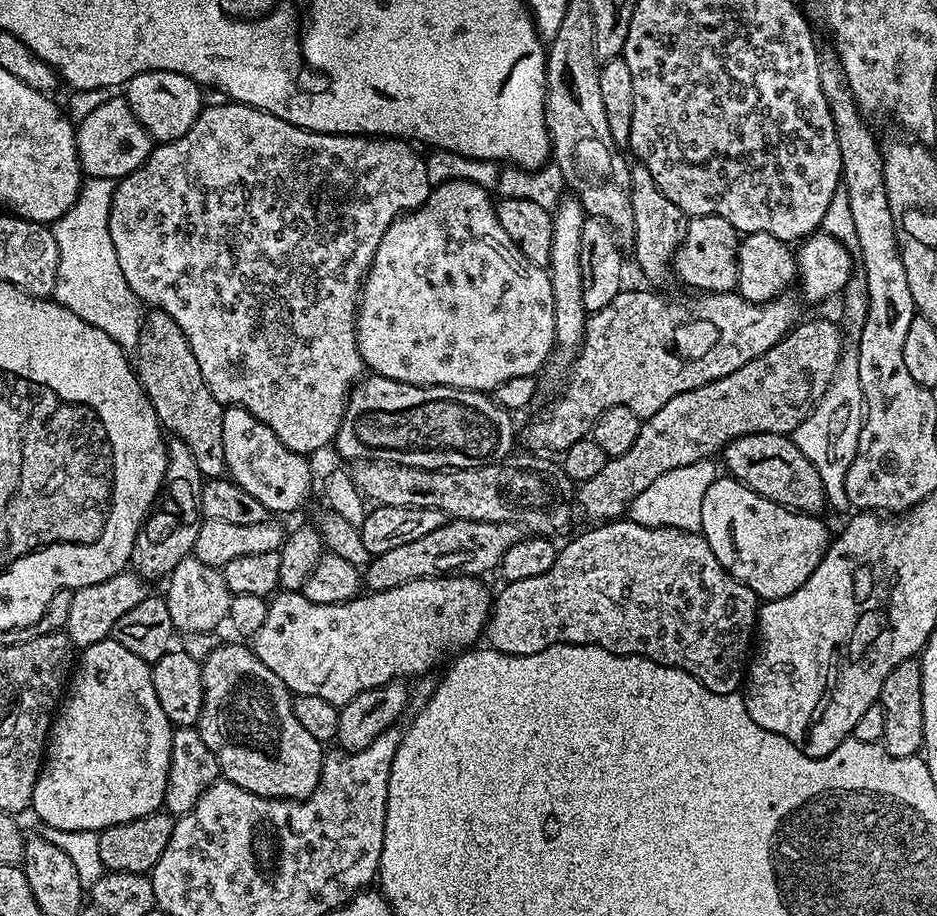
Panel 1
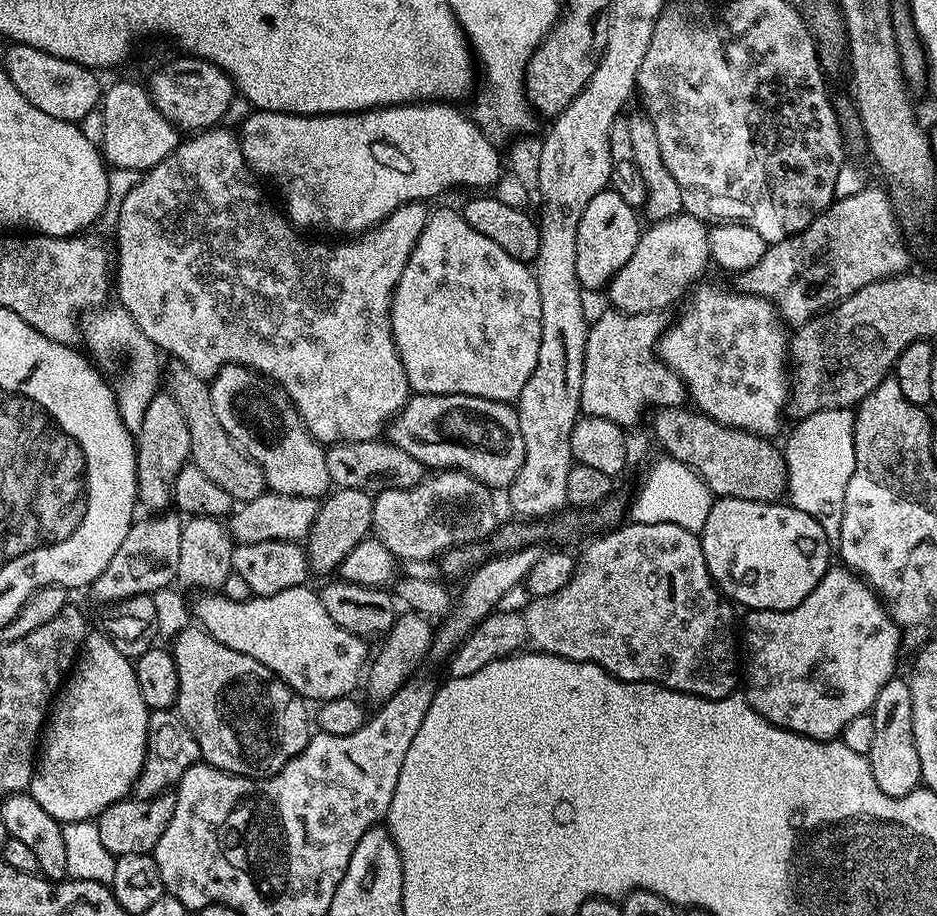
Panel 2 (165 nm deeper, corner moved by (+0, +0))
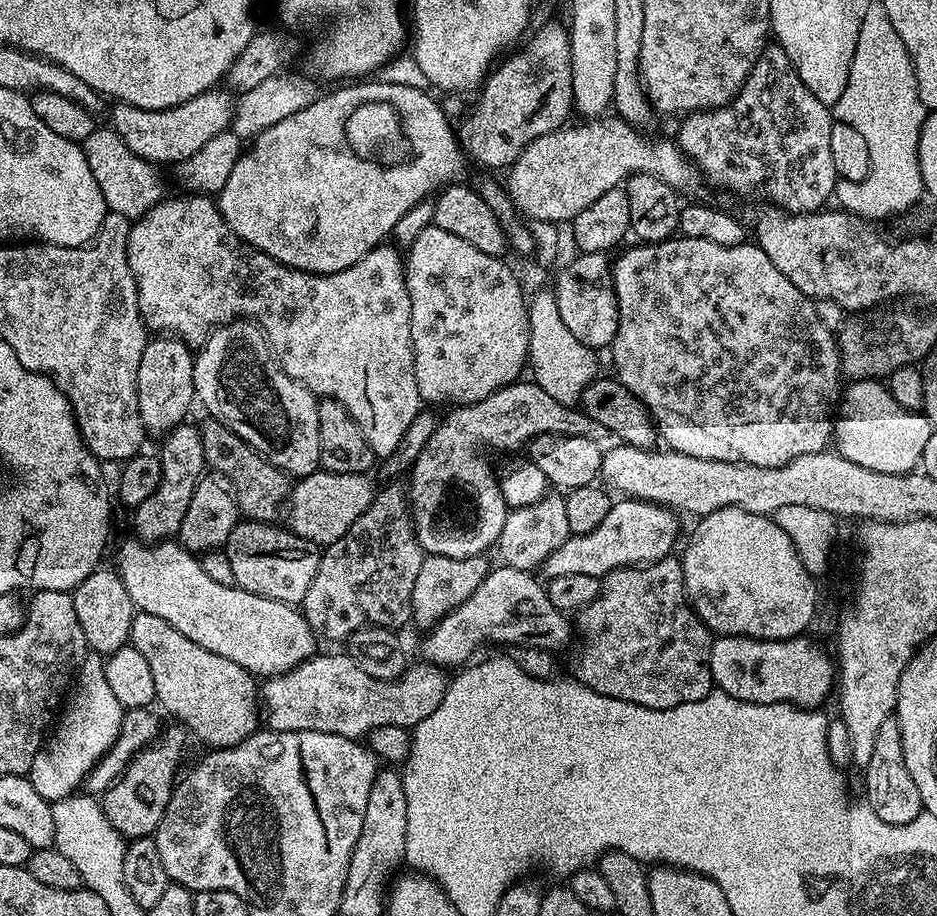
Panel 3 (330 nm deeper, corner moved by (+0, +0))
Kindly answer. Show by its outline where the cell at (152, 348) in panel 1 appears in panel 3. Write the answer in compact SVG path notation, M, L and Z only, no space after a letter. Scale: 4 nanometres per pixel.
M211 418L205 419L205 421L205 424L201 423L199 425L205 465L207 465L211 471L222 474L232 483L232 488L236 491L236 505L240 507L241 513L243 513L249 521L275 521L277 519L275 516L278 515L279 512L281 515L288 498L290 491L289 477L271 464L265 456L261 456L259 452L255 452L245 440L238 438L238 434L234 434L234 430L230 430L222 422Z

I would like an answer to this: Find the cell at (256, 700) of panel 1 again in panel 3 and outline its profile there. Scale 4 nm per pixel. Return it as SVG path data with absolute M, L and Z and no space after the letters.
M141 611L132 619L130 644L146 658L154 673L158 704L176 719L173 721L183 725L191 735L193 732L202 743L209 744L209 749L233 748L256 735L262 724L258 680L238 666L238 662L230 662L230 658L222 658L222 654L214 654L214 650L190 642L190 638L178 634L170 622L162 622L162 618Z

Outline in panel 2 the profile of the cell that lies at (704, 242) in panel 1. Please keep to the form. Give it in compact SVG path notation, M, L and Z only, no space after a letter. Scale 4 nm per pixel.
M681 214L649 223L638 238L638 247L608 283L608 303L618 312L660 312L679 294L701 279L712 260L709 225L697 216Z

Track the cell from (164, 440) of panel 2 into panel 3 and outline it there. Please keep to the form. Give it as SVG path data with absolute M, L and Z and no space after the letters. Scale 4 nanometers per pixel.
M160 334L149 339L142 350L142 362L138 362L138 414L142 414L149 437L163 438L189 419L188 411L196 400L195 365L193 349L180 337Z

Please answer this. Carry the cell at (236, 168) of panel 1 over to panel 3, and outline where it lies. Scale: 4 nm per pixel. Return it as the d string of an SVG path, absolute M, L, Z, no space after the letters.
M180 194L177 200L165 198L154 205L146 215L139 217L133 223L131 236L128 239L128 261L130 270L134 274L134 282L138 290L138 306L140 317L144 320L145 328L156 334L178 336L189 346L199 346L208 341L208 337L222 324L230 324L234 320L253 320L264 332L268 339L268 345L272 347L272 354L280 364L280 369L290 378L294 378L302 386L306 386L317 398L327 398L342 402L346 410L358 422L362 434L368 445L372 447L372 455L376 458L389 456L393 450L404 441L406 430L410 430L410 422L422 410L422 401L418 394L418 382L416 381L416 367L414 366L414 354L412 353L412 307L410 306L410 294L408 284L404 281L405 257L399 247L385 242L378 248L372 248L354 266L338 273L310 273L300 269L288 268L280 261L268 257L254 246L246 243L228 228L223 214L217 208L217 201L208 194Z

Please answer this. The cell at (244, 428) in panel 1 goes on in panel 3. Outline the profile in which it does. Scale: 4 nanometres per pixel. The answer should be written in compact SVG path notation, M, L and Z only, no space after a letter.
M243 318L230 324L222 324L208 337L208 341L199 345L194 359L194 386L196 400L204 403L207 415L222 422L238 438L242 438L250 447L265 456L271 464L292 478L309 476L320 468L320 442L318 440L318 403L317 397L306 386L299 384L280 369L280 364L272 354L272 347L264 332L253 320Z

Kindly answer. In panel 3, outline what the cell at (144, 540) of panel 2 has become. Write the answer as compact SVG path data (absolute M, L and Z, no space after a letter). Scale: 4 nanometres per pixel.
M195 423L179 424L163 437L161 444L164 445L158 451L160 485L131 513L135 535L147 545L179 537L182 518L186 518L186 506L190 506L190 498L194 498L194 490L206 472L200 429Z

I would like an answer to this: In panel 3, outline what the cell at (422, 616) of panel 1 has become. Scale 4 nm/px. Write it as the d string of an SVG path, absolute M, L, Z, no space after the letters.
M131 539L117 550L114 568L120 573L126 594L130 594L139 611L154 614L154 618L162 618L162 622L170 622L170 626L174 626L178 634L186 634L190 642L198 642L198 646L206 646L206 650L214 650L214 654L222 654L222 658L238 662L238 666L257 678L280 676L317 655L317 633L313 632L297 605L262 598L258 594L250 594L245 588L231 588L214 582L207 576L206 570L202 570L199 559L175 539L150 545Z

